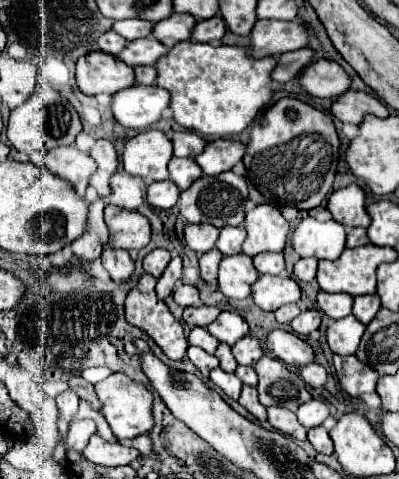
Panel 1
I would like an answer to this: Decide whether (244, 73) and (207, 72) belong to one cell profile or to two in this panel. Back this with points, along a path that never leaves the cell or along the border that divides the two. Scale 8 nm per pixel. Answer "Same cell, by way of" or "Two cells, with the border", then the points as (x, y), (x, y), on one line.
Same cell, by way of (238, 70)

